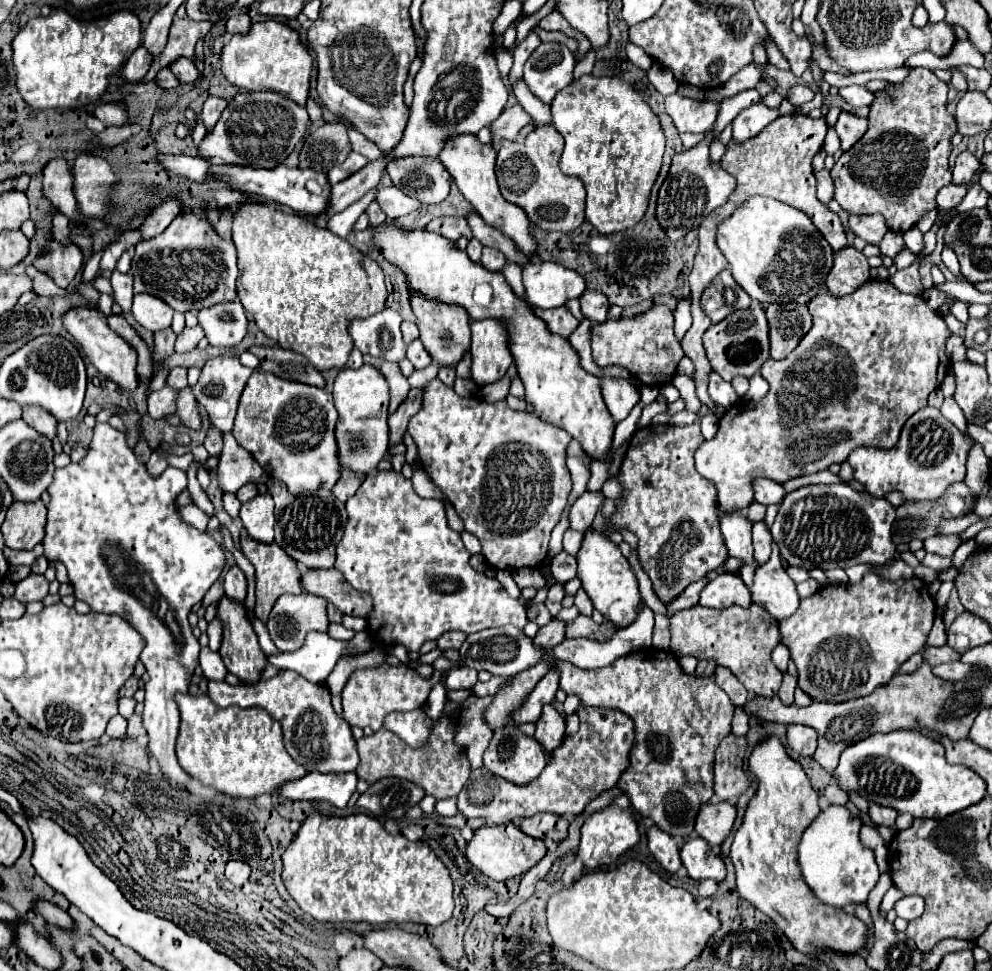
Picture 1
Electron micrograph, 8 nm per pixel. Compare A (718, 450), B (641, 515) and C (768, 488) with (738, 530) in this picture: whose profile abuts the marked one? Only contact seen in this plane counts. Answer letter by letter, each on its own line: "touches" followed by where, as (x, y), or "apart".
A: touches (732, 510)
B: touches (723, 536)
C: apart

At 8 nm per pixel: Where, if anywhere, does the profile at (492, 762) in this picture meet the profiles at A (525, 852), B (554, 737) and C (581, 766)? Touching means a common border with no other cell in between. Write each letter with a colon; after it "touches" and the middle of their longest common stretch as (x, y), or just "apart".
A: apart
B: touches (540, 744)
C: touches (516, 782)

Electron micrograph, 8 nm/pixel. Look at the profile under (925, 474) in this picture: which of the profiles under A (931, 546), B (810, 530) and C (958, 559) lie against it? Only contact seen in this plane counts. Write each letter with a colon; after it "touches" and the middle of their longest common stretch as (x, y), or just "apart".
A: apart
B: touches (873, 495)
C: apart

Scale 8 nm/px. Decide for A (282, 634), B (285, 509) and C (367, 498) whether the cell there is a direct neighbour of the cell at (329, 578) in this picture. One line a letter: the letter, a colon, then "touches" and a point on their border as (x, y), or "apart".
A: touches (317, 595)
B: touches (318, 568)
C: touches (356, 590)

